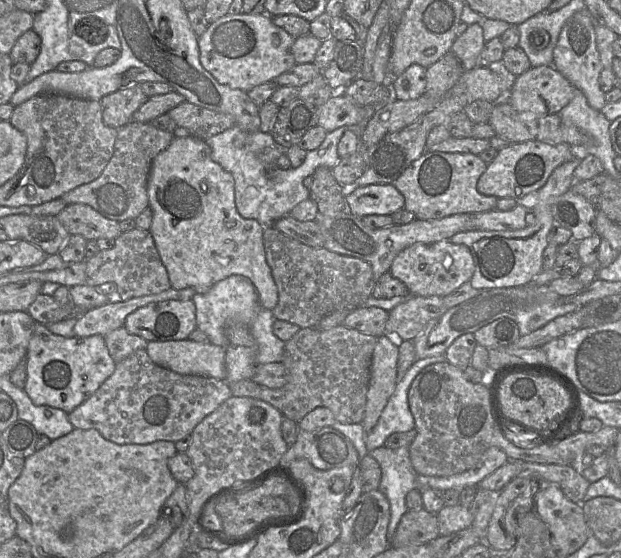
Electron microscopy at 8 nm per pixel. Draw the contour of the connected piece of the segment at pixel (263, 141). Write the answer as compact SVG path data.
M235 125L205 141L211 148L212 160L231 173L234 178L235 204L238 213L245 219L257 220L265 228L266 226L273 226L276 220L289 216L298 203L310 198L309 190L303 184L306 177L312 176L320 167L332 169L339 163L340 156L337 147L346 129L356 130L356 128L341 127L327 132L319 148L306 151L302 165L286 170L266 171L266 167L258 158L258 152L261 150L278 145L270 133L247 132Z

